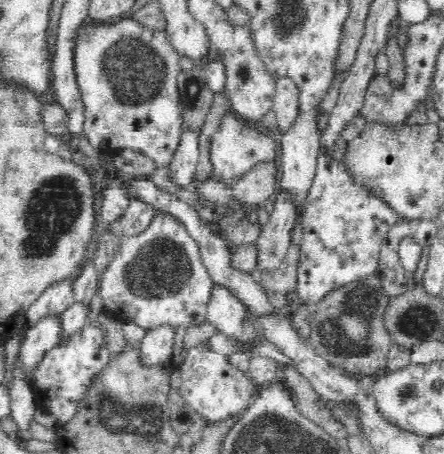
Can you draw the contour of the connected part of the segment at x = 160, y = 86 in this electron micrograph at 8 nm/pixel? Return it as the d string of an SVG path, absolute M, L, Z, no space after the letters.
M126 17L111 22L85 20L72 33L71 41L75 82L83 101L84 133L89 144L102 154L131 148L152 158L156 168L167 168L182 136L183 108L178 104L176 84L178 75L182 72L179 67L181 57L166 38L166 32L152 30Z

